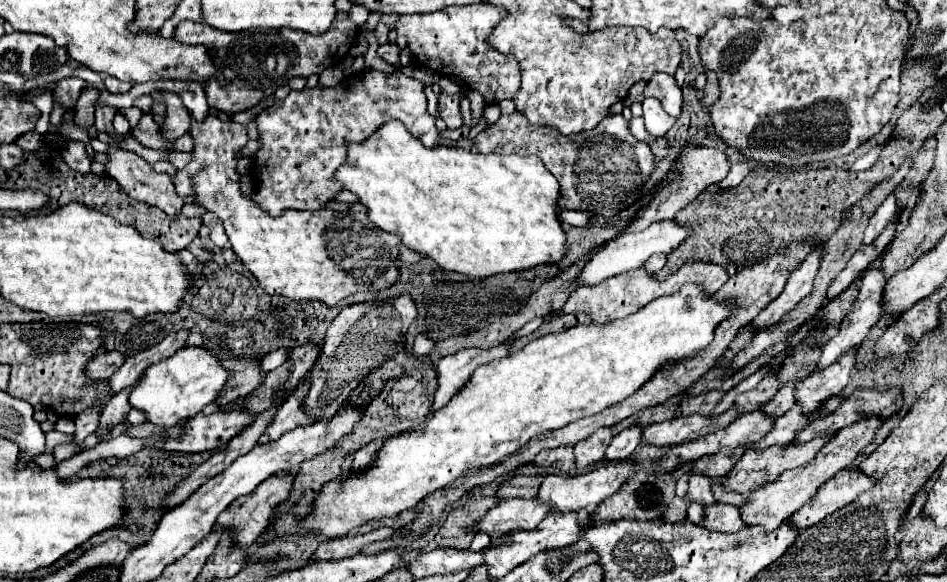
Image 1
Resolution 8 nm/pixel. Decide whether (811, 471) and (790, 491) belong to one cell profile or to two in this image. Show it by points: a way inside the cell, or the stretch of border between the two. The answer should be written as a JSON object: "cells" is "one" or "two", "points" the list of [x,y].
{"cells":"one","points":[[804,482]]}

